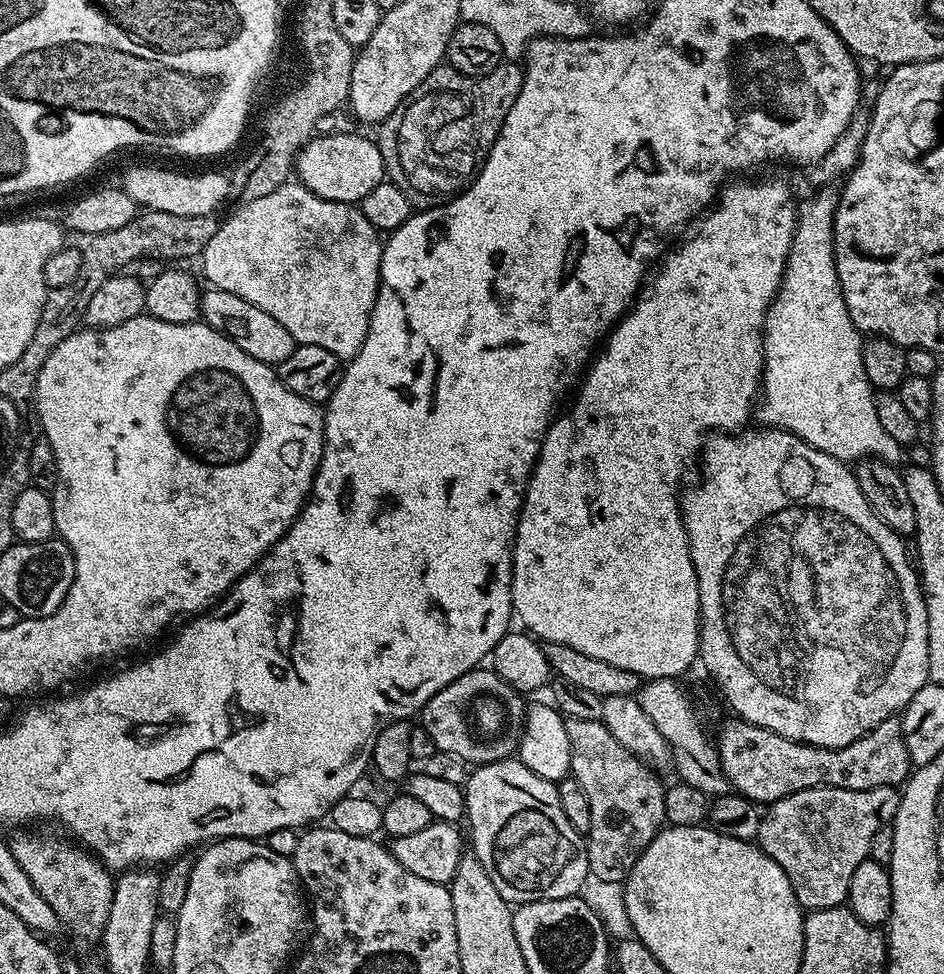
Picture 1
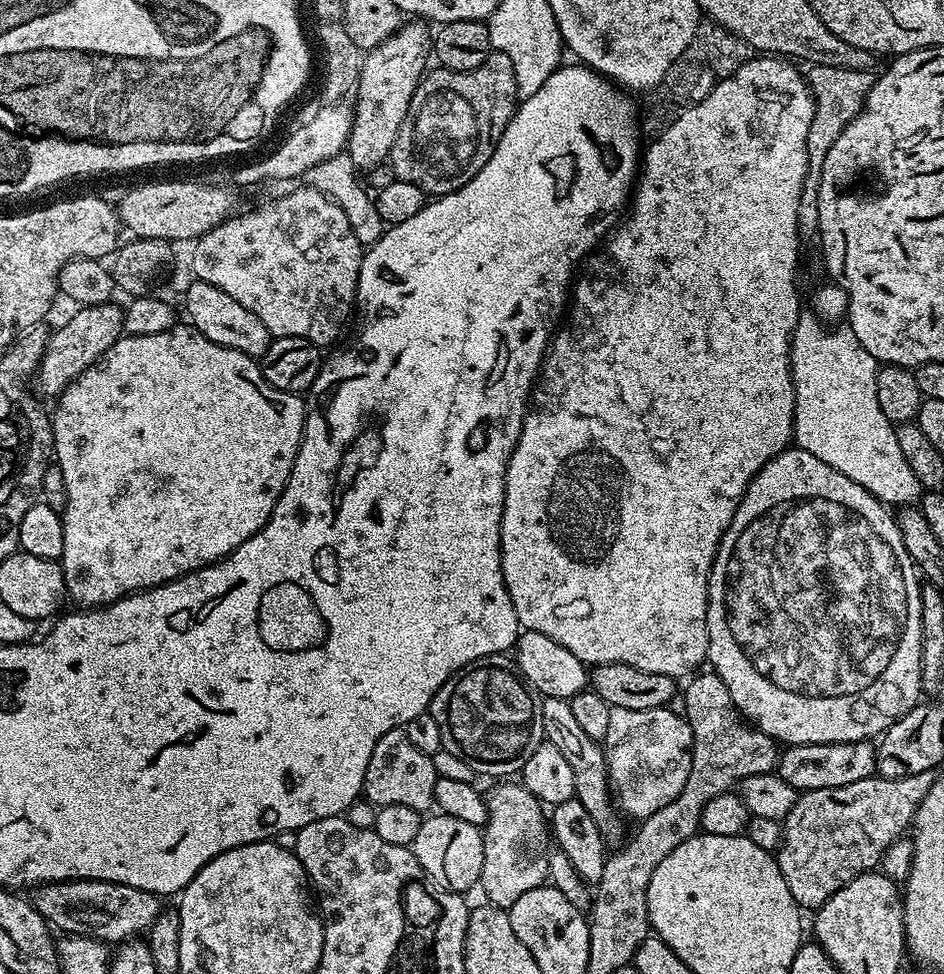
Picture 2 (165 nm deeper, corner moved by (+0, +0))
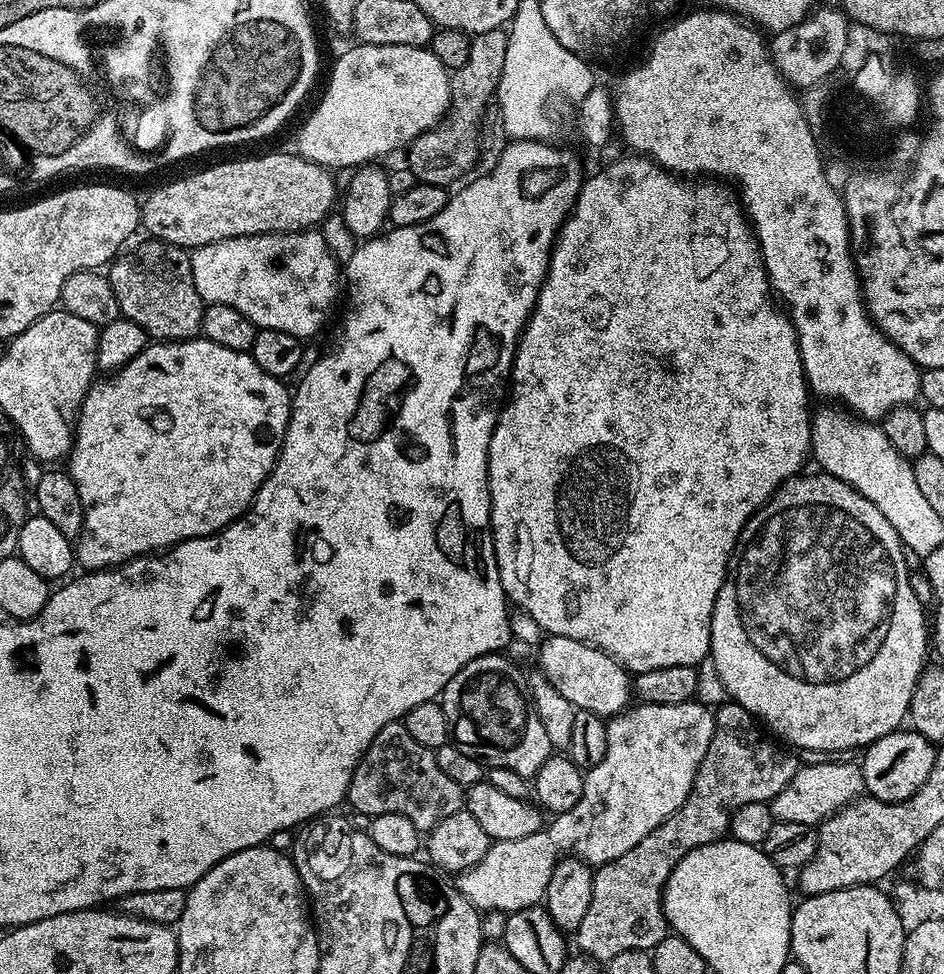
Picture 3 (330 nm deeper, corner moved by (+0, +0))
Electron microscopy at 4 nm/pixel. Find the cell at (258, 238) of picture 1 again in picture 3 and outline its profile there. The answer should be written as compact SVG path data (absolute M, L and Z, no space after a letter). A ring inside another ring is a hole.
M320 230L306 232L267 232L257 236L235 236L207 244L190 252L194 284L205 305L234 306L238 314L246 314L257 329L282 330L301 338L312 336L328 320L336 295L342 292L342 268L336 263L330 246L326 246Z

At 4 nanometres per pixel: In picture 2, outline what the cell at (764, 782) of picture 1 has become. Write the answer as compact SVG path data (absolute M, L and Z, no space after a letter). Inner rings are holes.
M868 740L838 742L837 744L790 744L779 753L778 775L800 792L822 790L834 786L850 786L850 782L862 782L862 778L876 772L876 744Z

